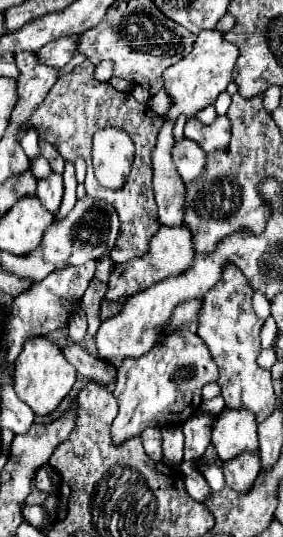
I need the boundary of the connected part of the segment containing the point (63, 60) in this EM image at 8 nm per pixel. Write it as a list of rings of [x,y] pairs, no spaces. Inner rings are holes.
[[[73,35],[73,37],[61,37],[61,39],[51,41],[45,47],[41,47],[41,51],[37,51],[37,59],[41,63],[49,65],[49,67],[61,69],[75,55],[75,45],[77,45],[77,35]]]

